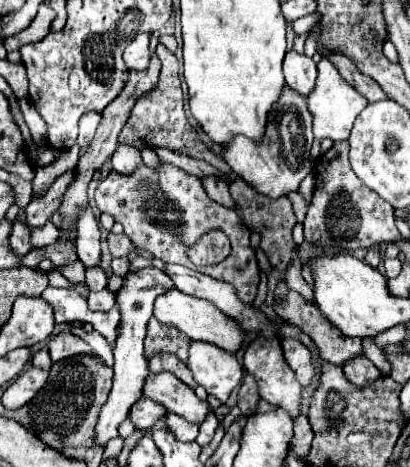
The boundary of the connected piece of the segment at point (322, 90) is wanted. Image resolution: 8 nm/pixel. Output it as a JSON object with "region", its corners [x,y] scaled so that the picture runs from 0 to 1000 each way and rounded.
{"region":[[[785,124],[776,133],[776,176],[771,176],[771,193],[751,206],[751,236],[761,244],[761,266],[766,266],[766,313],[756,321],[761,338],[780,334],[780,300],[785,296],[805,296],[805,300],[849,300],[859,266],[868,257],[868,248],[888,236],[888,227],[898,227],[898,214],[863,193],[863,184],[854,184],[824,154],[824,146],[800,128]]]}

